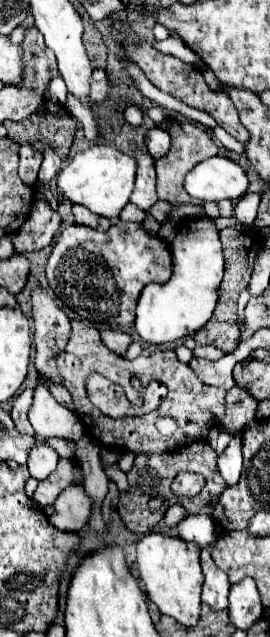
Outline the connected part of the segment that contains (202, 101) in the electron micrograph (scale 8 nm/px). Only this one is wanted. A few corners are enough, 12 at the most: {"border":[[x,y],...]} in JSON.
{"border":[[150,42],[130,46],[130,60],[156,88],[208,112],[246,144],[228,94],[206,86],[194,66],[160,54]]}

